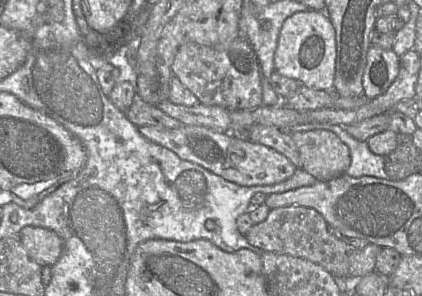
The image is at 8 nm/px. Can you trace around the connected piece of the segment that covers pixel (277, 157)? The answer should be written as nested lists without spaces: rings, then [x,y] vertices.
[[[146,125],[138,127],[138,130],[146,139],[173,151],[182,160],[196,163],[240,186],[274,185],[291,177],[297,169],[288,158],[274,149],[232,133],[197,125],[181,125],[176,129]]]

